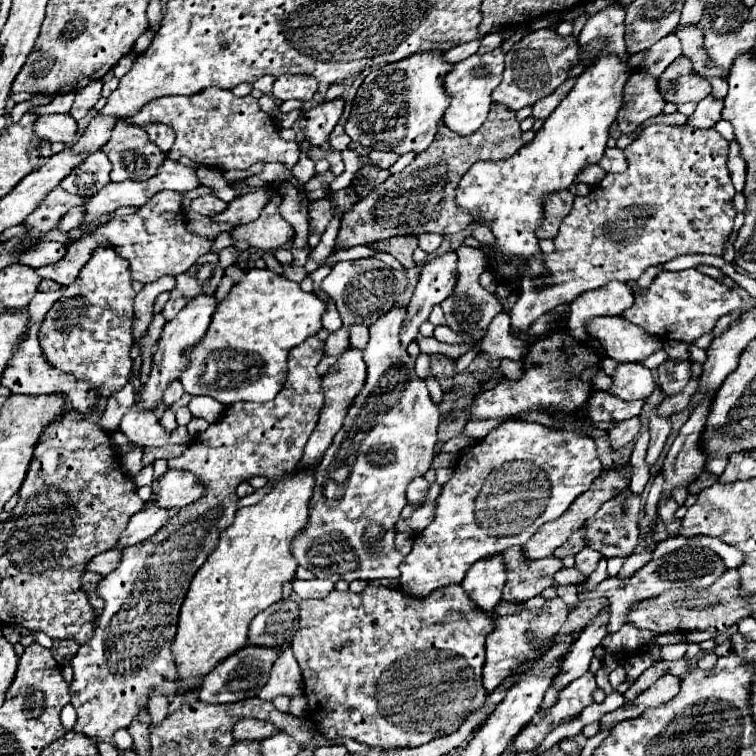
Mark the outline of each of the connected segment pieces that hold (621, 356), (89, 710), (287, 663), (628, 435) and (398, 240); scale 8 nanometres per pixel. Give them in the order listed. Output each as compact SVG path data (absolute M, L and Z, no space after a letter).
M622 316L592 318L586 324L588 334L600 340L606 354L618 362L642 362L662 348L662 340L644 332L644 328L628 322Z
M314 336L314 338L308 338L308 340L306 340L304 344L300 344L298 348L292 348L292 352L288 354L288 376L286 376L286 384L284 384L284 388L276 394L274 400L270 400L268 404L230 404L230 406L226 408L222 420L210 424L206 432L198 434L198 438L196 438L192 444L188 444L188 448L186 448L186 452L184 452L182 456L178 456L178 458L174 458L174 460L168 460L169 468L175 469L175 466L180 466L180 470L194 472L194 474L202 480L202 484L204 484L204 496L202 496L200 500L196 500L196 502L192 502L192 504L180 508L180 512L178 512L176 516L172 516L172 518L166 522L166 526L162 526L152 538L148 538L148 540L144 540L144 542L140 542L140 544L136 544L136 546L126 548L126 550L122 552L122 558L120 558L120 562L118 562L118 568L116 568L114 572L102 576L102 580L98 582L96 592L98 592L100 598L104 598L104 604L106 604L106 606L104 606L104 610L102 610L102 614L100 614L98 628L96 628L96 632L94 632L92 642L86 642L84 646L80 646L78 652L76 652L76 656L70 660L70 664L72 664L72 668L74 668L74 680L72 680L72 684L70 684L70 696L72 696L72 702L70 702L70 704L76 708L76 714L78 714L78 720L76 720L74 728L72 728L74 732L80 732L80 734L90 736L90 738L94 738L94 736L98 736L98 738L110 738L116 730L130 726L130 722L140 714L140 710L148 706L148 700L150 700L152 694L162 694L162 696L166 696L166 698L170 698L170 700L176 696L178 676L176 676L176 662L174 662L174 656L172 656L172 642L174 642L174 636L176 636L178 612L180 612L182 600L184 600L184 596L186 596L186 590L188 590L188 586L190 586L190 580L192 580L192 576L196 574L196 570L204 564L204 560L208 558L208 554L216 548L216 544L218 544L218 526L220 526L220 532L224 532L224 530L234 522L234 512L238 510L238 506L236 506L236 500L238 500L238 496L236 496L236 486L238 486L240 482L252 478L252 476L258 476L258 474L276 480L276 478L280 478L282 474L286 474L286 472L290 472L290 470L294 470L294 468L298 466L300 456L302 456L302 450L304 450L304 446L306 446L306 442L308 442L308 438L310 438L310 434L312 434L312 430L314 430L314 426L316 426L316 422L318 422L318 412L320 412L320 408L322 408L322 402L324 402L324 394L322 394L322 386L320 386L320 374L316 372L316 364L320 362L322 356L324 356L324 342L322 342L320 338L316 338L316 336Z
M284 644L280 648L280 656L272 666L268 684L258 692L258 698L272 700L274 696L280 696L280 694L286 694L286 696L302 694L302 676L290 644Z
M634 416L634 418L628 418L628 420L622 420L616 424L616 428L610 430L610 444L612 448L620 448L628 442L632 442L640 432L640 416Z
M394 236L388 240L380 240L372 244L378 250L386 250L388 254L392 254L404 268L412 268L414 260L412 260L412 252L416 250L416 236Z

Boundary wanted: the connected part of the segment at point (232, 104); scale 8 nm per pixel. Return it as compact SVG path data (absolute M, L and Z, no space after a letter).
M208 88L192 96L164 96L148 102L128 122L146 126L150 122L166 122L176 132L176 144L170 150L170 158L188 156L194 164L210 166L220 172L246 170L256 162L284 162L292 168L298 160L298 144L280 138L274 120L260 110L252 96L234 96L232 90Z

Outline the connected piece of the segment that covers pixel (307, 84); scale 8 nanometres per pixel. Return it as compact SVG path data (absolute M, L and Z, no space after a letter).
M284 74L276 78L272 96L278 100L310 100L318 88L318 82L314 76L300 76L300 74Z

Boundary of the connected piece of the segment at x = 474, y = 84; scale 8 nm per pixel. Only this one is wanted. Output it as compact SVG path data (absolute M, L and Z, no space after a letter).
M498 48L484 56L472 54L470 58L456 62L452 66L452 70L444 78L444 88L446 88L446 94L450 96L450 106L446 108L444 118L442 118L442 122L448 128L452 128L452 132L460 136L468 136L476 132L476 128L482 126L492 106L490 94L502 82L502 70L504 70L504 54Z

